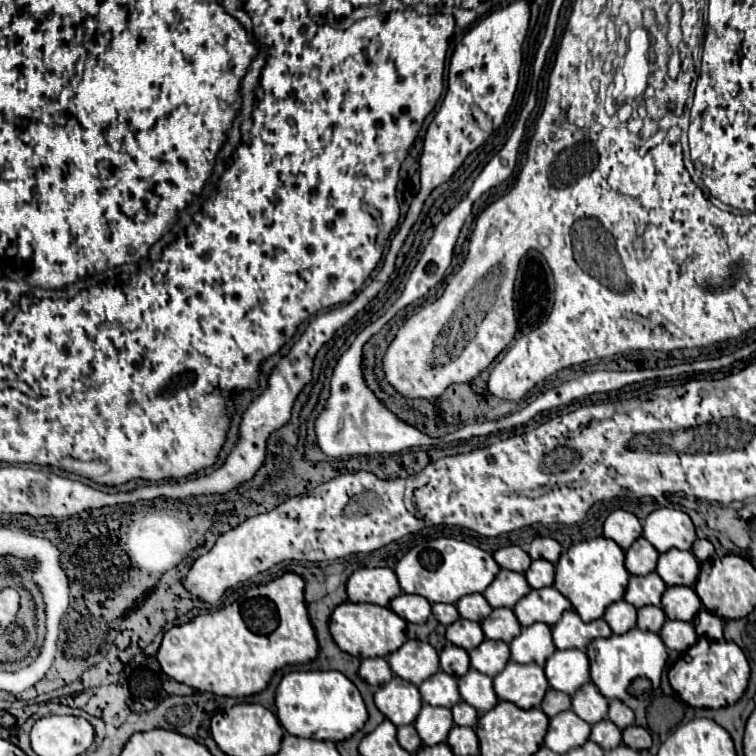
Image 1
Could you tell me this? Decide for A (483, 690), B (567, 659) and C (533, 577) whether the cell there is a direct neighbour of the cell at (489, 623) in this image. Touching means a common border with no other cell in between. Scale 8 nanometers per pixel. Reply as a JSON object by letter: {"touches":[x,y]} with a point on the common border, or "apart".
{"A":"apart","B":"apart","C":"apart"}

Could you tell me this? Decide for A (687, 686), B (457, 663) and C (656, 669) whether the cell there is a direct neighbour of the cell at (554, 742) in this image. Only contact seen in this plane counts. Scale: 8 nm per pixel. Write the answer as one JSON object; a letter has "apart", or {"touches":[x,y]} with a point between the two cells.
{"A":"apart","B":"apart","C":"apart"}

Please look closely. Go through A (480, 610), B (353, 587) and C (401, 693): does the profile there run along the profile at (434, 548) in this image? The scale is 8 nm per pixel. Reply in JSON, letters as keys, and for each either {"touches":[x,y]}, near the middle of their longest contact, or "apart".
{"A":{"touches":[468,594]},"B":{"touches":[397,579]},"C":"apart"}

